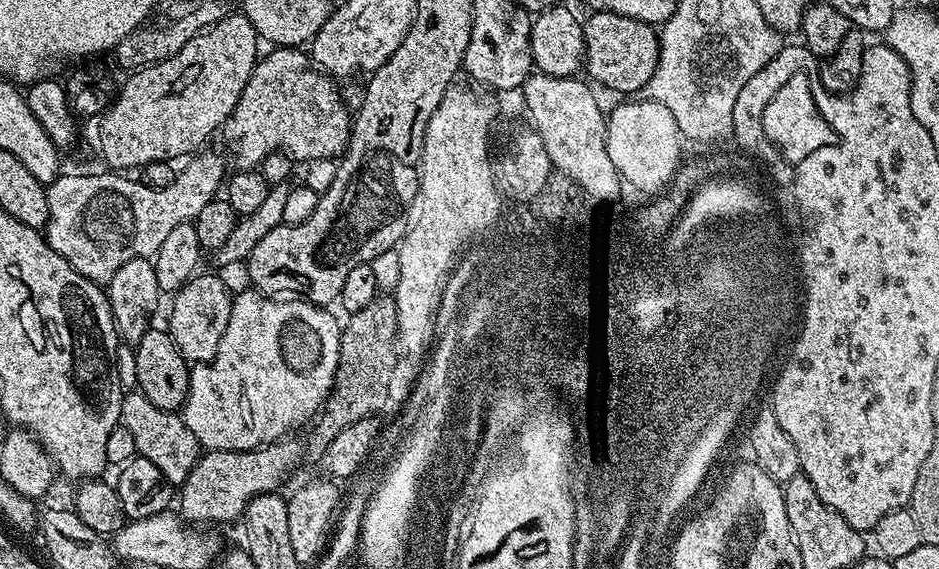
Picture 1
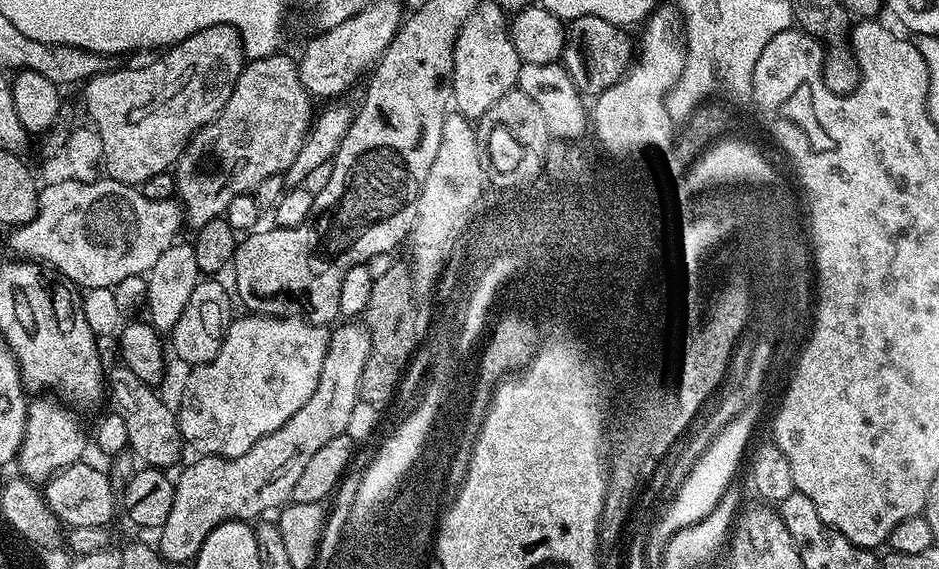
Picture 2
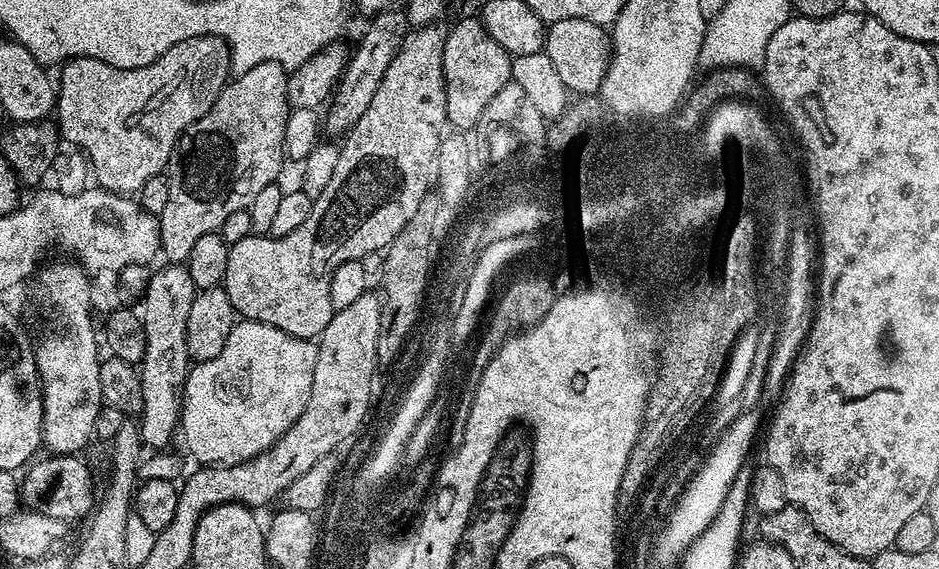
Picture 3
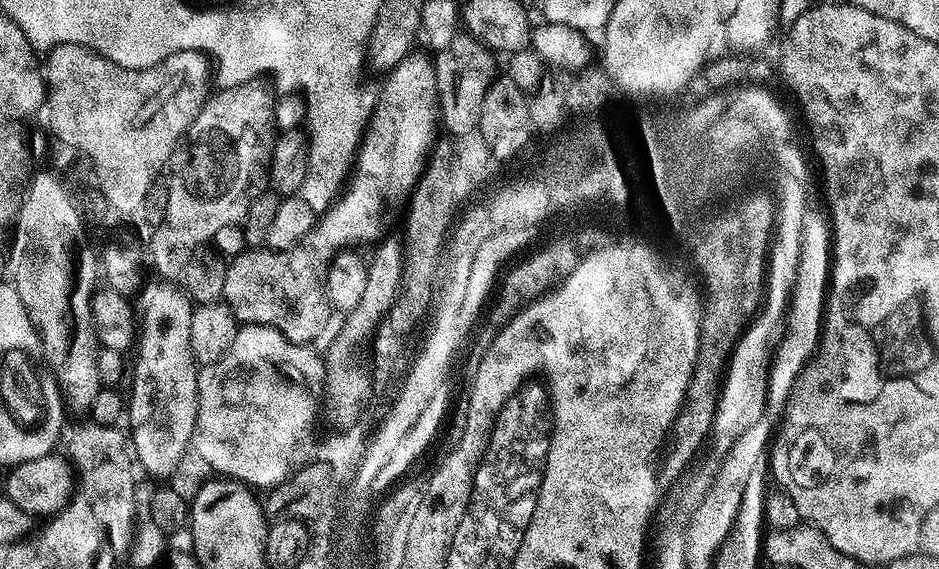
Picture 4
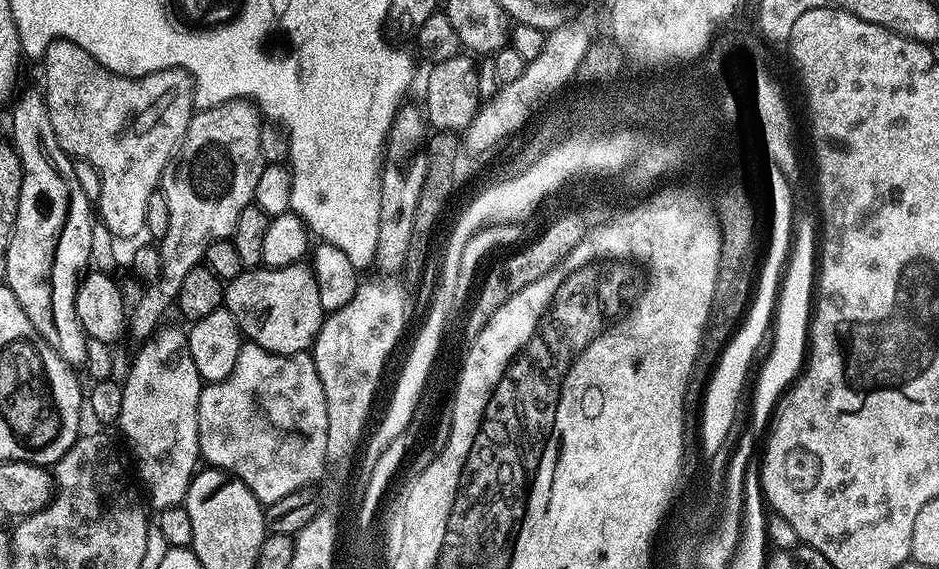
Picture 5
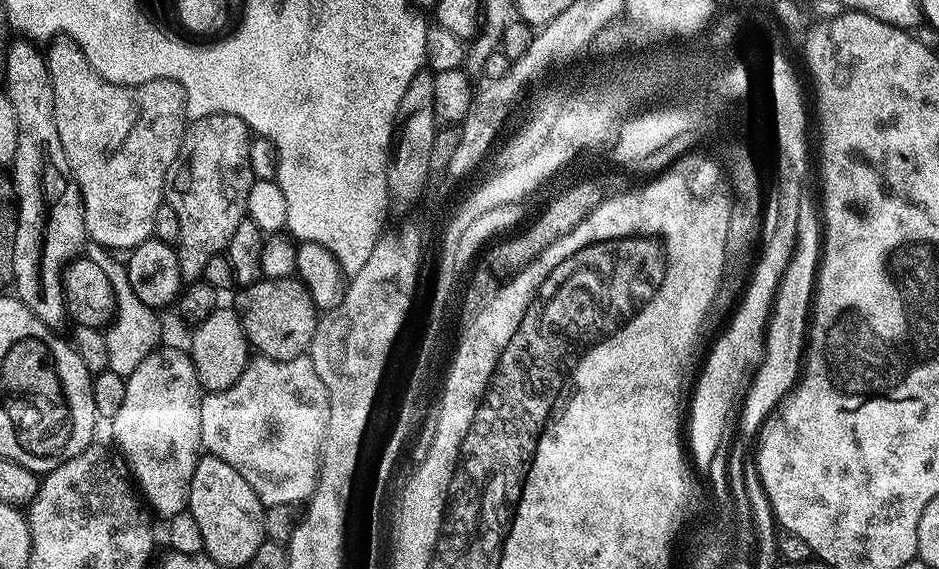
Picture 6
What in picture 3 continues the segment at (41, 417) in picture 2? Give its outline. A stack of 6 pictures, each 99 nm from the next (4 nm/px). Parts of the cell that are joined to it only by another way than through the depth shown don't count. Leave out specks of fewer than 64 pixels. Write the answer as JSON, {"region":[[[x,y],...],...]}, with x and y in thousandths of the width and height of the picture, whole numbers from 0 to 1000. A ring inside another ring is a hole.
{"region":[[[72,453],[64,455],[68,457],[62,459],[61,464],[48,462],[36,485],[38,520],[43,525],[47,562],[51,568],[51,578],[48,580],[43,605],[40,598],[37,620],[38,647],[43,654],[43,680],[47,685],[46,786],[52,787],[55,793],[52,796],[60,801],[76,801],[88,796],[88,787],[100,773],[102,743],[105,738],[108,717],[112,715],[112,707],[106,670],[109,626],[108,620],[102,620],[102,583],[98,578],[98,548],[94,543],[94,490],[96,485],[84,462]]]}

